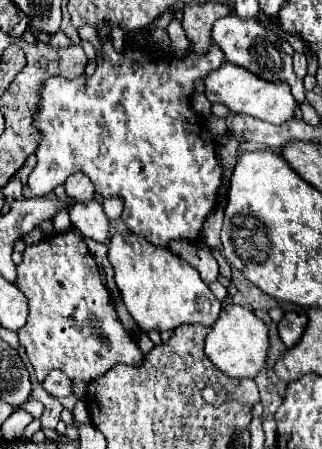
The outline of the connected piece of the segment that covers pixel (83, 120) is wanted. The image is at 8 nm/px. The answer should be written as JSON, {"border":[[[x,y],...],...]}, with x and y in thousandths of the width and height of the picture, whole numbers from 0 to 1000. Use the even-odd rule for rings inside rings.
{"border":[[[332,56],[295,65],[320,109],[301,122],[295,163],[239,176],[152,171],[134,185],[127,220],[102,256],[109,287],[127,296],[127,318],[109,341],[115,367],[90,390],[90,421],[109,439],[140,439],[171,416],[196,412],[214,390],[252,381],[283,399],[314,439],[382,448],[376,488],[407,519],[450,528],[488,550],[525,550],[543,532],[612,537],[643,479],[674,457],[693,372],[643,274],[606,252],[593,220],[606,212],[606,180],[624,180],[643,163],[699,140],[693,114],[668,96],[624,122],[599,118],[599,100],[587,96],[568,127],[450,105],[357,114]]]}

